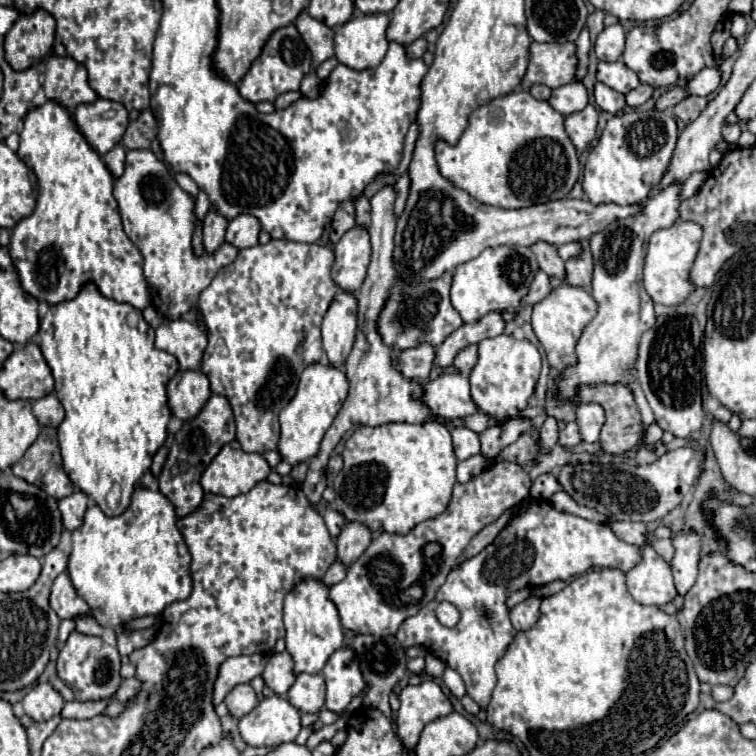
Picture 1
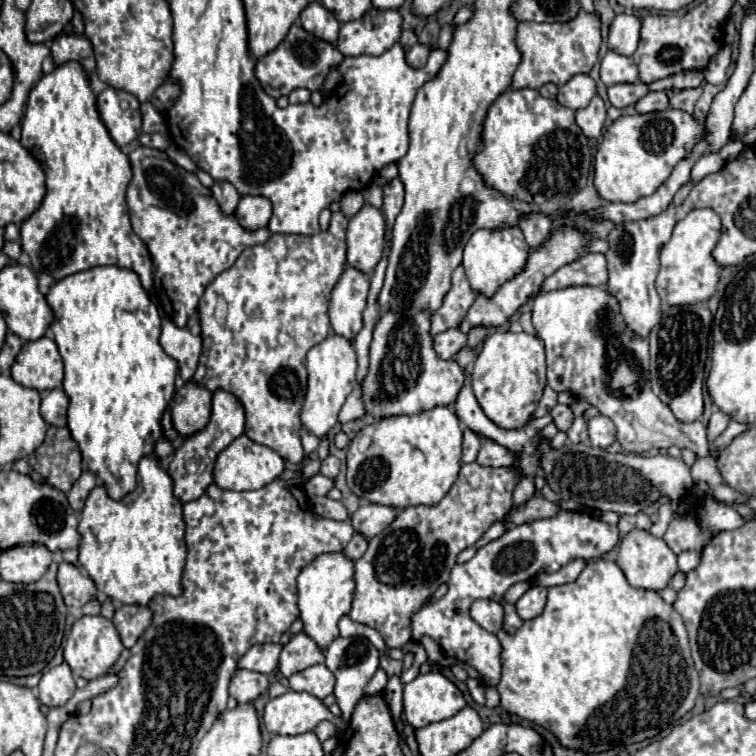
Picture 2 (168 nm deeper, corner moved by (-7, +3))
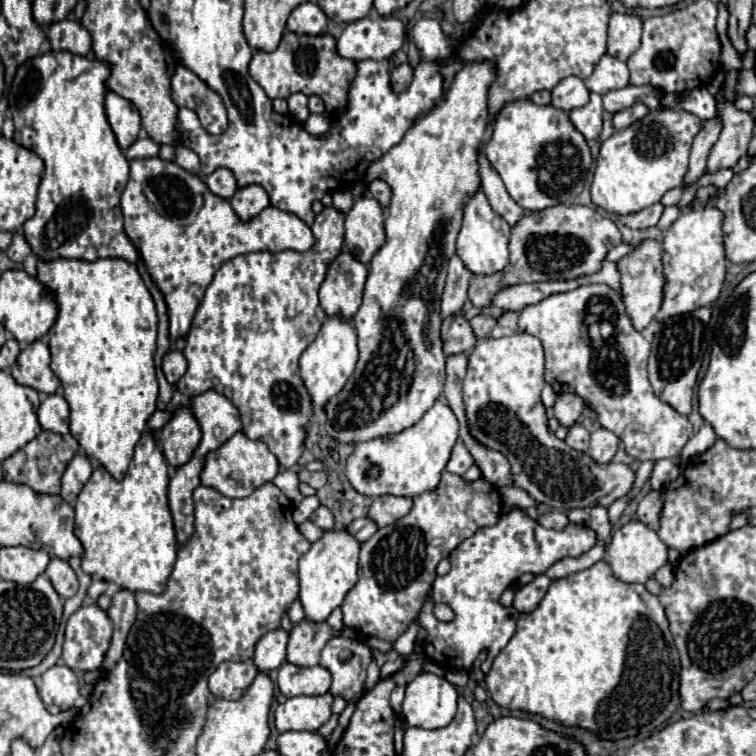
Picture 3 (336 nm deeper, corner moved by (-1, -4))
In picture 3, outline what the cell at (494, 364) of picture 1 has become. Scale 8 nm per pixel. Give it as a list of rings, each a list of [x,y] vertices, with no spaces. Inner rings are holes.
[[[512,334],[502,338],[484,338],[480,340],[468,358],[468,372],[464,378],[462,394],[468,418],[468,430],[482,446],[506,454],[512,468],[512,486],[526,490],[538,504],[548,504],[556,510],[574,510],[574,508],[592,508],[596,504],[610,506],[616,498],[622,498],[632,482],[634,472],[626,464],[610,462],[598,464],[590,460],[588,454],[572,450],[564,440],[558,440],[554,432],[548,430],[546,408],[540,402],[540,392],[544,386],[544,352],[542,342],[530,334]]]

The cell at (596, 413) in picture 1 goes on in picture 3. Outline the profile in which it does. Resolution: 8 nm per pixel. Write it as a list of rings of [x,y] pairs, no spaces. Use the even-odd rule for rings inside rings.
[[[600,428],[600,430],[596,430],[596,432],[590,434],[588,454],[590,454],[590,458],[592,458],[594,462],[598,462],[598,464],[608,464],[608,462],[612,462],[614,454],[616,454],[616,450],[618,450],[618,444],[620,444],[620,440],[618,440],[616,434],[612,434],[612,432],[606,430],[606,428]]]

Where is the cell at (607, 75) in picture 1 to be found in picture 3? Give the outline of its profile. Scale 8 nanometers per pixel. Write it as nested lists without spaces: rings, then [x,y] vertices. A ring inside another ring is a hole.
[[[604,54],[592,76],[588,76],[584,82],[590,92],[604,96],[614,88],[624,88],[628,84],[628,66],[626,62]]]

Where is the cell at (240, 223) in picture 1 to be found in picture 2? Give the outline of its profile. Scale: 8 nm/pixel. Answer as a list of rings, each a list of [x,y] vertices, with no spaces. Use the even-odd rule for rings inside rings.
[[[242,197],[236,209],[236,219],[246,231],[256,231],[268,225],[272,205],[264,197]]]

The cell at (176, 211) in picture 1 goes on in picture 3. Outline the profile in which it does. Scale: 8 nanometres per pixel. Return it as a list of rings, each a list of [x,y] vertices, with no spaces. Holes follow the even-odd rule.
[[[158,156],[130,160],[130,180],[122,192],[122,214],[124,232],[146,260],[154,282],[164,294],[170,316],[170,336],[174,340],[188,334],[200,300],[224,262],[236,254],[264,250],[306,252],[316,242],[306,222],[274,206],[242,222],[230,202],[212,194],[200,176]]]

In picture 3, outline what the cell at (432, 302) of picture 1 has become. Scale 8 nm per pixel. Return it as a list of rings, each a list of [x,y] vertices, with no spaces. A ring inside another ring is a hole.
[[[454,254],[448,264],[448,280],[442,294],[442,318],[460,314],[466,298],[468,298],[468,282],[470,282],[470,270],[462,264],[462,260]]]

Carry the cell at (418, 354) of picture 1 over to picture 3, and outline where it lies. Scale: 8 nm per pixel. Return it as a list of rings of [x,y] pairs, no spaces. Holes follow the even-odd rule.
[[[448,316],[442,322],[442,342],[444,342],[444,354],[460,354],[460,352],[470,352],[476,344],[476,334],[470,326],[470,322],[462,316]]]

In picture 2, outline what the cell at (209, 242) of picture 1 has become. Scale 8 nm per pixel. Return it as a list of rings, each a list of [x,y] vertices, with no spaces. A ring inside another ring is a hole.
[[[214,183],[212,187],[212,195],[220,207],[220,211],[224,215],[234,215],[236,211],[236,205],[240,201],[240,195],[236,193],[236,189],[232,189],[232,185],[228,183]]]

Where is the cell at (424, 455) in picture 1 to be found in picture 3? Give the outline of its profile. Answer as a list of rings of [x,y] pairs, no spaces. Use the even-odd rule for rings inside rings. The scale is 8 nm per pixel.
[[[438,398],[414,426],[390,438],[358,444],[346,462],[346,476],[350,484],[364,496],[418,496],[418,492],[426,492],[438,486],[440,474],[458,438],[458,428],[460,424],[454,412],[444,402],[444,398]]]

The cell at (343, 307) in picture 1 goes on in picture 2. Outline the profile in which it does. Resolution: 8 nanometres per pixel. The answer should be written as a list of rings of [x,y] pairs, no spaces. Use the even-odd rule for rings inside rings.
[[[346,267],[340,281],[336,283],[328,307],[330,325],[332,331],[348,341],[354,341],[354,337],[364,327],[362,323],[362,311],[366,307],[366,295],[368,295],[370,279],[368,275]]]

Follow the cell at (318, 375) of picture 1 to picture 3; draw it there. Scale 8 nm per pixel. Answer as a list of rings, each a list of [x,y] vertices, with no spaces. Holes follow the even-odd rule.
[[[328,316],[316,340],[300,356],[300,376],[316,408],[324,410],[326,400],[330,400],[330,396],[336,396],[344,388],[346,380],[352,376],[356,368],[356,360],[358,360],[358,346],[356,346],[356,332],[352,328],[352,322],[340,316]]]

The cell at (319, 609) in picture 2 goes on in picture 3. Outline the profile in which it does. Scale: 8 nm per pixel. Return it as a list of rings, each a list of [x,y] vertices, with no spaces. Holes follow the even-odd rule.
[[[324,530],[322,538],[312,544],[312,548],[300,558],[300,602],[304,606],[306,618],[312,622],[324,622],[328,614],[338,608],[346,592],[358,580],[358,552],[360,542],[346,530]]]

